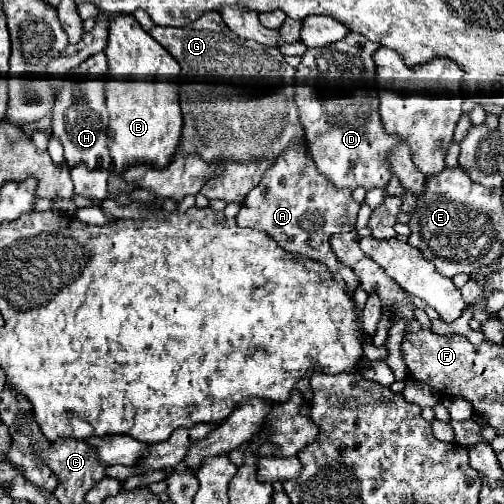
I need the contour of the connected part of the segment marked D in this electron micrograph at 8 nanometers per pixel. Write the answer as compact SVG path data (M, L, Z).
M295 86L295 104L299 108L299 118L301 118L301 124L305 128L305 142L307 142L307 148L309 148L309 154L313 156L317 168L321 170L321 174L325 174L335 188L357 188L357 186L363 186L365 190L373 190L373 188L385 188L389 184L389 180L393 178L393 170L389 166L389 152L401 142L401 138L397 134L387 134L387 130L383 128L383 122L381 122L381 116L379 116L379 96L375 90L365 90L365 94L353 94L353 96L335 96L335 98L319 98L315 88L313 86Z

